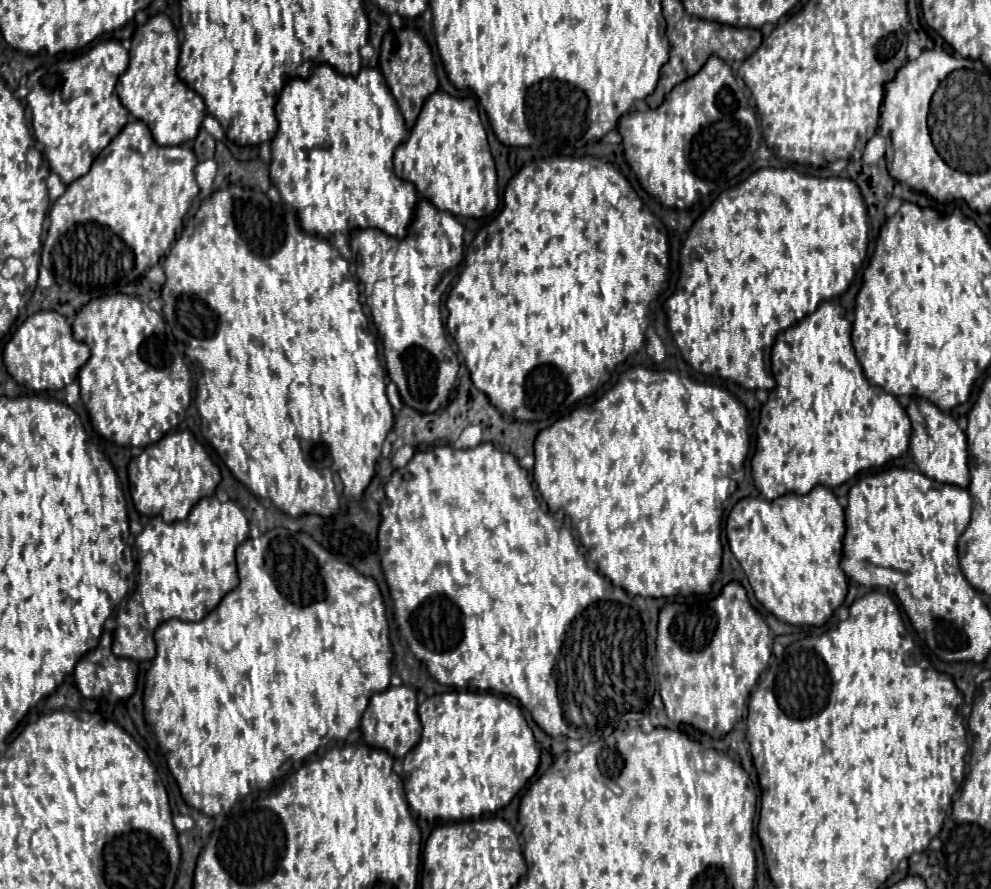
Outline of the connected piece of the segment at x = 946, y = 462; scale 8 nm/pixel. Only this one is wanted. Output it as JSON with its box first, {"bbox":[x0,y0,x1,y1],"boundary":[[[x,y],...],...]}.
{"bbox":[906,398,970,488],"boundary":[[[912,398],[906,412],[912,420],[912,430],[914,430],[910,438],[910,450],[920,472],[940,484],[954,484],[960,488],[968,488],[970,486],[968,442],[966,442],[966,434],[960,430],[956,420],[950,414],[938,410],[932,402],[924,398]]]}

